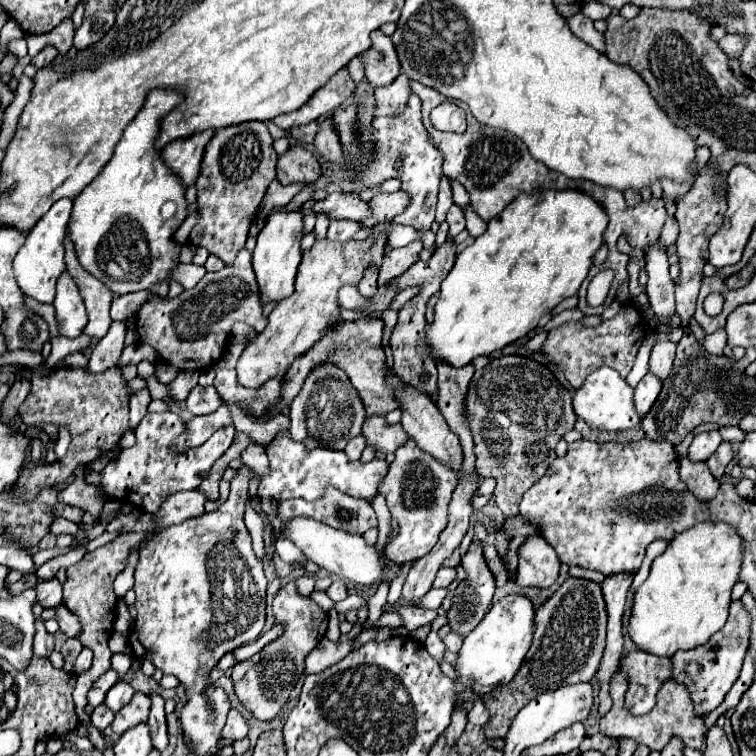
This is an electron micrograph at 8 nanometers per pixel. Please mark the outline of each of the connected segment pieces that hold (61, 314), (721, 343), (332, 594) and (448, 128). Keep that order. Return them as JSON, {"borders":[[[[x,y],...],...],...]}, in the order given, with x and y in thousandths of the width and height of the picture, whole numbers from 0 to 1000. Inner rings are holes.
{"borders":[[[[86,360],[81,370],[75,373],[75,392],[73,392],[73,421],[78,429],[78,442],[86,447],[102,447],[110,442],[110,434],[115,429],[112,402],[110,394],[94,370],[94,365]]],[[[952,435],[943,442],[935,442],[931,447],[930,458],[938,468],[947,471],[956,470],[956,459],[962,455],[959,435]]],[[[446,765],[435,778],[433,778],[433,788],[440,794],[440,796],[448,796],[448,794],[456,794],[459,788],[459,775],[451,765]]],[[[589,135],[589,138],[581,138],[578,143],[573,143],[567,156],[570,156],[573,169],[578,169],[583,175],[612,177],[618,169],[616,149],[597,135]]]]}

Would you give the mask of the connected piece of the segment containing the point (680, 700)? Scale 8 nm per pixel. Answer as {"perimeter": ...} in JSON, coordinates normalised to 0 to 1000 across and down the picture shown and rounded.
{"perimeter":[[[816,884],[813,892],[806,899],[806,913],[811,923],[811,937],[806,939],[803,947],[795,950],[795,968],[811,976],[837,976],[845,984],[858,987],[861,992],[877,992],[890,974],[901,976],[909,987],[930,992],[933,979],[930,979],[930,950],[917,947],[917,931],[911,931],[911,915],[906,915],[903,905],[896,905],[893,899],[880,899],[869,915],[869,931],[864,934],[861,942],[851,947],[837,947],[827,937],[827,915],[832,910],[832,894]]]}

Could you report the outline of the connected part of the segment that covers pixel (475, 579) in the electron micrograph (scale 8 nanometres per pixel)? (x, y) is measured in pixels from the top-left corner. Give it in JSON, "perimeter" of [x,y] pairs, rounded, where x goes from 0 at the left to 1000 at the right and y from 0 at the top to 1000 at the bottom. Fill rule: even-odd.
{"perimeter":[[[626,709],[618,730],[612,733],[610,738],[612,749],[618,751],[618,759],[620,765],[615,770],[610,770],[604,778],[602,778],[602,788],[599,788],[599,802],[597,807],[591,810],[594,815],[594,828],[599,836],[607,836],[612,841],[618,841],[626,831],[631,831],[631,825],[636,823],[636,817],[644,812],[647,802],[649,802],[649,791],[652,791],[652,783],[655,783],[655,767],[652,767],[652,759],[647,757],[642,741],[639,741],[639,720],[631,709]]]}

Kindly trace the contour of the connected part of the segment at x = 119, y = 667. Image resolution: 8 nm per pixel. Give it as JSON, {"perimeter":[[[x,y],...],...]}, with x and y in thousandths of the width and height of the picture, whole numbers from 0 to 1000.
{"perimeter":[[[149,865],[147,870],[147,884],[149,884],[156,892],[159,899],[164,897],[169,886],[175,880],[175,870],[168,865]]]}

